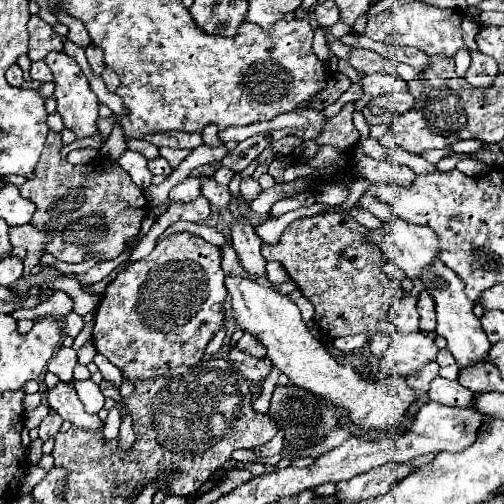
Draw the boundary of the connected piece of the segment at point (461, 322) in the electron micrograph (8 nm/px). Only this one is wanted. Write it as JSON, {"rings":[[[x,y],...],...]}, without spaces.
{"rings":[[[437,261],[433,265],[433,271],[425,271],[425,289],[433,295],[435,299],[435,309],[437,309],[437,335],[447,339],[447,349],[449,353],[455,357],[459,367],[473,367],[481,361],[487,359],[487,351],[491,347],[485,331],[481,329],[479,319],[473,313],[473,303],[469,303],[465,291],[463,291],[463,283],[461,279],[449,269],[445,267],[441,261]]]}

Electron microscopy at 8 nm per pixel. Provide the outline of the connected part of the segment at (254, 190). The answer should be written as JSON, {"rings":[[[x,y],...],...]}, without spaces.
{"rings":[[[245,177],[245,179],[241,181],[241,195],[243,195],[247,201],[253,201],[259,193],[261,193],[261,187],[259,187],[259,183],[257,183],[255,179]]]}

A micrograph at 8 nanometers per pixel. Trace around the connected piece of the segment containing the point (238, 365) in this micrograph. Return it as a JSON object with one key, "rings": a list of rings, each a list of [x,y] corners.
{"rings":[[[237,347],[229,351],[229,363],[235,369],[239,369],[245,375],[245,379],[249,379],[253,383],[255,381],[263,381],[267,377],[269,369],[271,369],[269,359],[253,359],[253,357],[245,355],[243,351],[239,351]]]}

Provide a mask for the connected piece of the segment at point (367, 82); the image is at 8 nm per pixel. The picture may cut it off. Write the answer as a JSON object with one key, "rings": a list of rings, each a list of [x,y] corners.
{"rings":[[[371,73],[365,75],[361,81],[361,87],[367,95],[383,95],[383,93],[405,93],[409,91],[407,81],[403,81],[399,75],[389,75],[389,73]]]}

